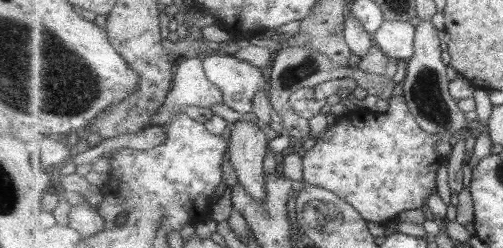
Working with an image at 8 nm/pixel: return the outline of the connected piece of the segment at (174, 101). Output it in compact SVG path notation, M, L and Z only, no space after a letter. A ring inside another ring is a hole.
M187 54L187 58L178 65L175 86L166 104L151 118L151 124L164 125L173 117L177 117L177 114L184 113L183 106L209 108L213 104L223 103L223 98L223 91L209 80L203 60Z

